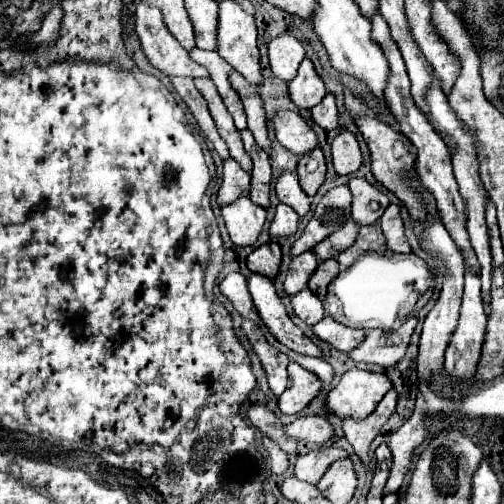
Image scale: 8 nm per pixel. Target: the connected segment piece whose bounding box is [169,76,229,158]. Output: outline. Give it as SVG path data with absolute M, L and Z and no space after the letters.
M171 76L169 80L171 80L171 84L175 86L175 90L179 92L179 96L183 98L183 102L189 106L189 110L191 110L193 118L197 120L197 124L199 124L201 132L205 134L205 138L213 144L213 148L217 150L217 154L219 154L221 158L227 158L227 156L229 156L227 146L225 146L225 142L221 140L221 136L217 134L215 122L213 122L213 118L211 118L211 114L209 114L209 110L207 110L207 102L205 102L205 98L199 94L199 90L195 88L193 80L191 80L191 78L179 78L179 76Z

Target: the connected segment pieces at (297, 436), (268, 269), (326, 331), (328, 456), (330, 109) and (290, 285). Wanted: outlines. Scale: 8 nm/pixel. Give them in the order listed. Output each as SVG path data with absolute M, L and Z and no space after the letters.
M305 416L305 418L295 418L287 428L287 436L293 440L305 440L313 444L325 444L333 436L331 424L321 418L321 416Z
M271 240L269 244L263 244L259 248L255 248L249 256L247 256L247 268L251 272L263 274L267 278L275 278L279 272L279 262L281 262L281 248L275 240Z
M323 316L323 320L313 326L313 334L319 340L327 342L329 346L333 346L333 348L337 348L341 352L353 350L365 338L365 330L347 328L347 326L339 324L339 322L335 322L331 316Z
M317 448L317 450L311 450L307 452L305 456L297 458L295 462L295 476L303 482L309 482L309 484L317 484L321 480L321 476L325 474L325 470L339 458L345 458L347 452L343 448Z
M325 94L325 98L317 106L311 108L311 118L323 130L339 128L339 112L337 112L337 106L335 106L335 96Z
M303 252L303 254L295 256L289 264L289 270L287 270L287 276L285 276L285 282L283 282L283 290L289 296L303 290L307 286L309 276L315 272L317 264L319 264L319 260L313 252Z

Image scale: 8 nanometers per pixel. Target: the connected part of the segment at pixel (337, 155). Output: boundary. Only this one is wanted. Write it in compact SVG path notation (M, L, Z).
M341 130L333 144L331 144L331 154L333 154L333 166L337 174L353 174L361 166L361 150L355 140L355 136L347 130Z

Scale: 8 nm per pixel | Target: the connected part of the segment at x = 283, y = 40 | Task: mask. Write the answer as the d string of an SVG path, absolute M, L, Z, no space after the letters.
M283 34L277 36L269 42L269 62L271 62L271 70L277 78L289 82L291 78L295 78L297 68L301 64L301 60L305 58L305 50L303 44L291 36L291 34Z

